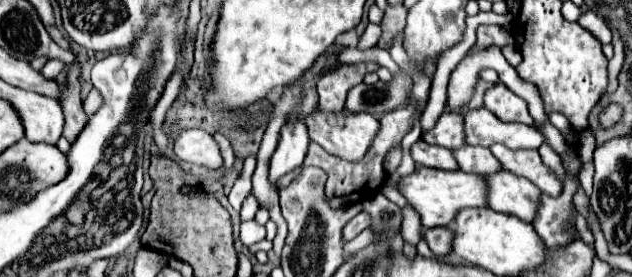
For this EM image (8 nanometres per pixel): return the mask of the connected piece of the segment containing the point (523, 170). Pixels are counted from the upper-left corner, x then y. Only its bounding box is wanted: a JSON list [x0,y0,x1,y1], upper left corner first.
[491,145,563,197]

